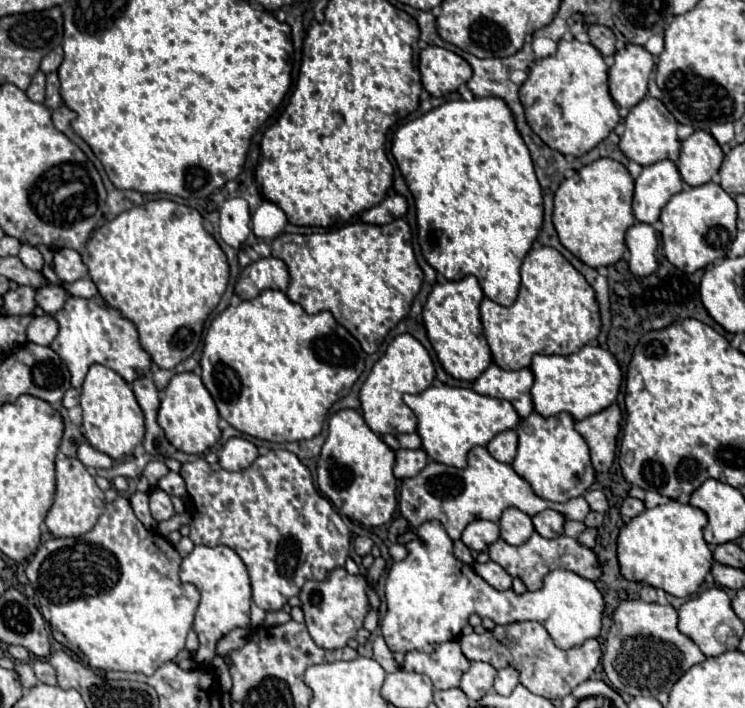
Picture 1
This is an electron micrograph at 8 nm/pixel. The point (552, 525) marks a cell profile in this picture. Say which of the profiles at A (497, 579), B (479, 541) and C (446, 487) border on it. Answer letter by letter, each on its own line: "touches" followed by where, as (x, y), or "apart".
A: apart
B: apart
C: touches (552, 510)

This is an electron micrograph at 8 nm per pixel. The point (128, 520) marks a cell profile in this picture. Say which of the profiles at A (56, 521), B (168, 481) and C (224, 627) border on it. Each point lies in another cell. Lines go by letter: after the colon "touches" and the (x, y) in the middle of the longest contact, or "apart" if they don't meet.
A: touches (84, 533)
B: apart
C: touches (194, 586)

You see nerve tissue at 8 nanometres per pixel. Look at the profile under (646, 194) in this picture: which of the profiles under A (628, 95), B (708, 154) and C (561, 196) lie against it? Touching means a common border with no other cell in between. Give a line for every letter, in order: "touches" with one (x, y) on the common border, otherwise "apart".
A: apart
B: touches (679, 173)
C: touches (631, 200)

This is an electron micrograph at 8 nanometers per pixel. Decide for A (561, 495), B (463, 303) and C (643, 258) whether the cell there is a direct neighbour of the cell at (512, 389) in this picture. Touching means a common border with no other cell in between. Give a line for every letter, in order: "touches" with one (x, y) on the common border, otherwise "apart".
A: touches (527, 416)
B: touches (483, 372)
C: apart

